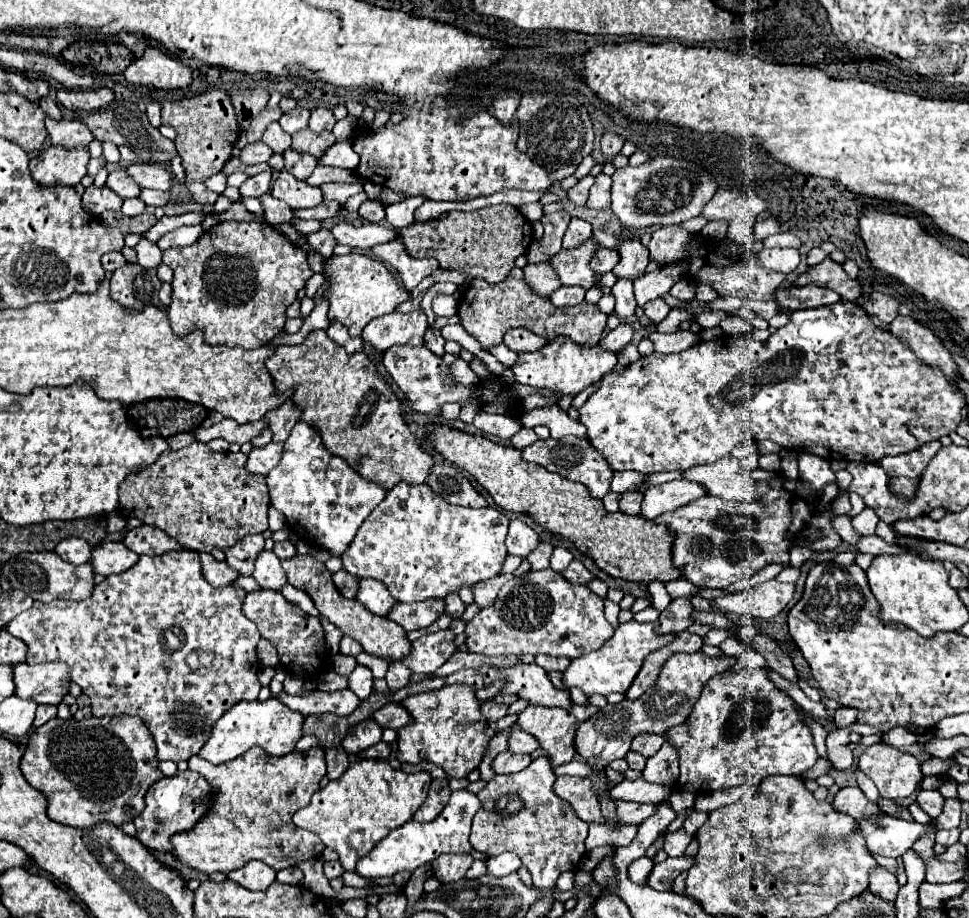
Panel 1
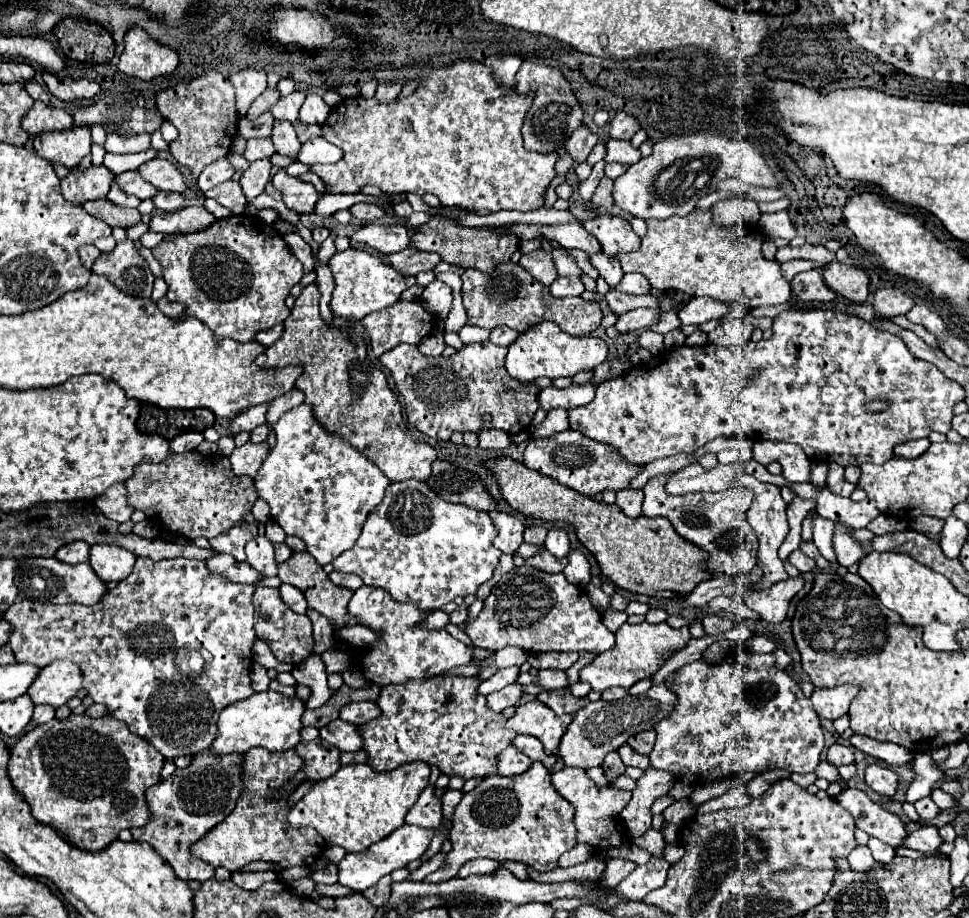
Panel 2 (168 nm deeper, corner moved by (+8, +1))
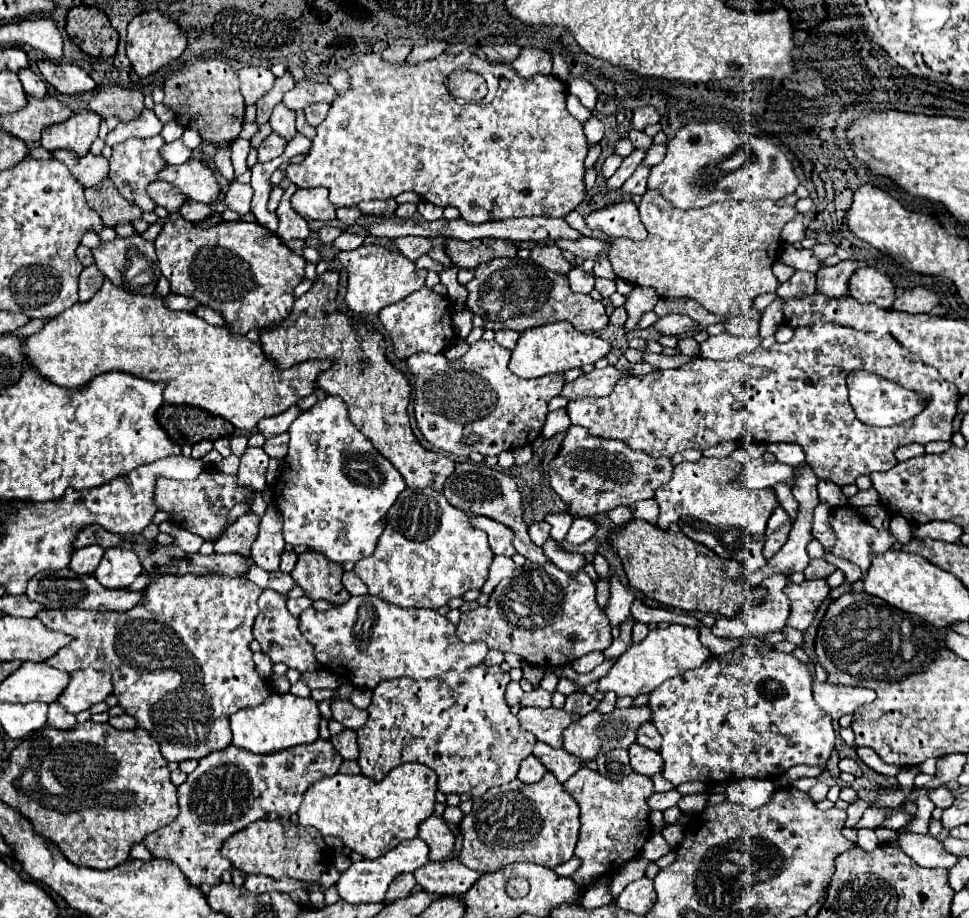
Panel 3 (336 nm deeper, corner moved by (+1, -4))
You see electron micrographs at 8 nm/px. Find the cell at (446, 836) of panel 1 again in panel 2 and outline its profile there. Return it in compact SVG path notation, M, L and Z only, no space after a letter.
M401 826L397 828L393 834L389 834L385 840L369 846L363 852L357 854L347 854L343 860L337 864L338 882L346 887L351 888L355 892L364 892L366 889L374 886L380 878L385 874L391 874L397 868L405 868L409 862L421 858L425 854L425 850L431 844L431 838L439 832L441 828L433 828L433 830L425 830L419 826Z

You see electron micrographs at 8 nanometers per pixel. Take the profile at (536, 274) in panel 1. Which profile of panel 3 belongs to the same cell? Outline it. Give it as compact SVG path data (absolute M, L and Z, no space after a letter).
M544 245L544 247L532 249L532 261L544 269L550 269L562 275L566 275L572 269L572 265L562 257L562 251L556 245Z

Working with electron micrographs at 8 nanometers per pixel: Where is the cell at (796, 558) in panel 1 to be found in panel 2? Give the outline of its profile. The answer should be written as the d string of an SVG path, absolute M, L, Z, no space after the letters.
M801 550L791 552L789 562L791 562L791 564L793 564L801 574L803 574L803 572L815 572L815 570L817 570L815 560L813 560L813 558L809 558L809 556L805 556Z

